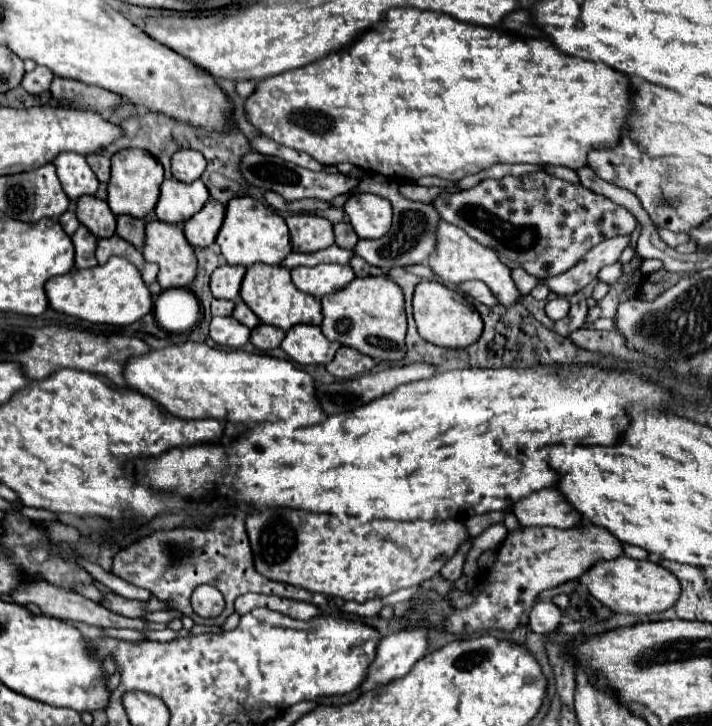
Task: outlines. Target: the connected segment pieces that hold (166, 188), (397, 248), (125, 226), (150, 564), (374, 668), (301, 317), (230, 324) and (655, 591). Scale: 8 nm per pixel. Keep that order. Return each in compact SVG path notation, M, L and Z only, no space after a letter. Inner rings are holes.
M165 180L161 184L161 196L153 214L161 222L183 224L209 200L211 196L201 180L195 180L191 184L179 180Z
M363 174L357 190L359 192L373 192L373 194L381 194L381 196L389 198L391 206L393 206L393 226L391 226L389 234L385 234L385 238L375 238L373 242L359 240L355 246L355 254L365 258L373 266L379 266L383 272L391 270L393 266L405 268L411 264L425 264L437 246L437 226L441 222L437 208L433 204L405 200L397 190L397 182L387 180L385 176L380 174Z
M117 216L117 236L141 250L145 240L145 220L133 216Z
M225 516L215 520L211 528L173 528L173 530L157 530L139 542L123 548L117 552L113 560L113 574L121 576L123 580L147 588L153 596L159 600L165 600L169 608L175 608L183 612L185 616L193 618L197 624L217 624L223 626L225 620L233 614L233 602L237 596L247 592L259 592L259 594L275 594L283 598L303 600L311 602L313 592L305 592L297 586L289 586L285 582L273 582L257 574L253 566L253 552L249 546L247 530L243 524L243 516ZM199 584L211 584L225 596L225 610L215 620L199 618L191 608L191 592Z
M413 628L383 638L377 648L377 658L369 668L367 680L361 684L361 690L367 692L379 684L387 684L405 676L405 672L425 656L429 644L427 632L427 628Z
M257 262L247 268L243 284L241 284L241 300L255 312L255 316L271 326L277 326L281 330L289 330L295 324L315 324L319 326L321 316L321 302L301 290L295 288L291 282L291 274L285 266L265 266L263 262Z
M233 316L213 318L209 326L209 336L215 344L225 348L241 348L249 340L249 328L237 322Z
M627 556L611 562L597 562L579 578L579 582L585 584L589 592L615 614L659 614L661 610L669 610L669 606L673 606L681 594L681 584L677 578L673 578L673 574L669 574L669 570L651 560L633 560Z

